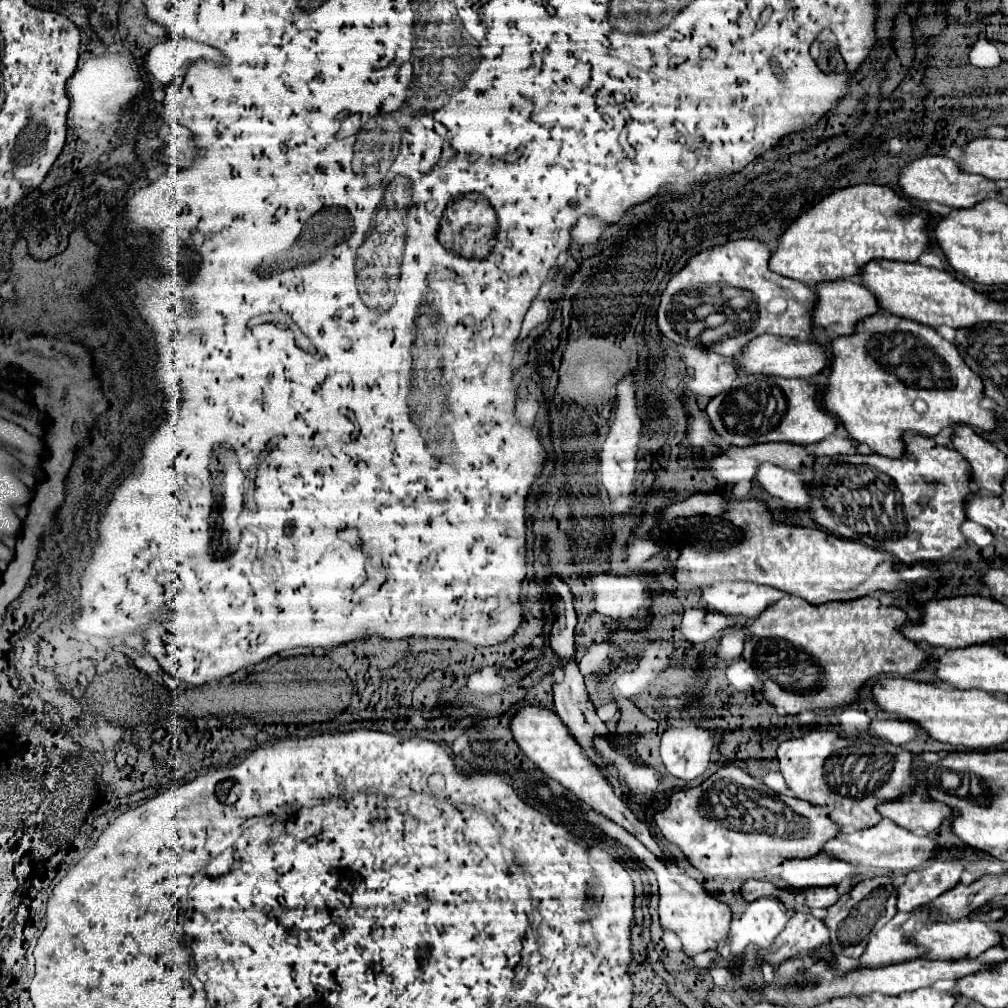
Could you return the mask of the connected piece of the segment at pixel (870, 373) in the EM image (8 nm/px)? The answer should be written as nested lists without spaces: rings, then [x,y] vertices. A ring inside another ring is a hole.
[[[890,313],[866,317],[854,335],[838,337],[830,343],[836,359],[830,373],[830,385],[824,395],[824,407],[828,413],[840,419],[848,433],[858,441],[872,447],[876,453],[898,459],[904,455],[904,435],[920,433],[924,437],[934,437],[942,429],[952,425],[972,425],[986,433],[992,433],[1000,427],[994,411],[982,409],[980,401],[984,399],[984,385],[978,373],[974,373],[964,359],[960,357],[954,343],[946,341],[932,327],[920,325],[910,319],[894,317]],[[922,399],[928,409],[926,413],[914,411],[914,401]]]

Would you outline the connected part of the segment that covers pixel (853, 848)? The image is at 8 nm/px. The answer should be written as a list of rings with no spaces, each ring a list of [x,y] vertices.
[[[882,819],[880,825],[876,825],[872,829],[862,829],[862,831],[850,833],[850,835],[840,833],[840,837],[834,837],[832,841],[828,841],[828,845],[824,847],[824,853],[828,853],[830,857],[840,857],[840,861],[848,861],[850,865],[862,867],[866,871],[870,871],[870,869],[916,871],[924,865],[924,861],[932,859],[940,849],[942,849],[942,845],[936,839],[914,835],[914,833],[902,829],[900,825],[896,825],[894,821]]]

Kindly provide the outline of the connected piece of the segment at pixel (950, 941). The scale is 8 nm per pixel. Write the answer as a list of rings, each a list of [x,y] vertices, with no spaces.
[[[968,919],[924,925],[912,933],[912,941],[930,951],[928,959],[962,959],[1000,945],[1002,935],[978,919]]]

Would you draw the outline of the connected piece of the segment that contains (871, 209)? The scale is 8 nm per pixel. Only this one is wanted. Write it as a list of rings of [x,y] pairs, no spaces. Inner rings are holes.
[[[856,185],[848,189],[840,189],[826,199],[822,199],[812,209],[804,211],[780,237],[778,249],[772,253],[770,269],[782,277],[796,279],[806,285],[818,285],[822,281],[838,281],[846,277],[856,277],[862,273],[862,267],[874,259],[888,261],[908,261],[916,263],[918,257],[930,247],[928,227],[930,213],[916,207],[908,199],[896,195],[890,187],[880,185]]]

